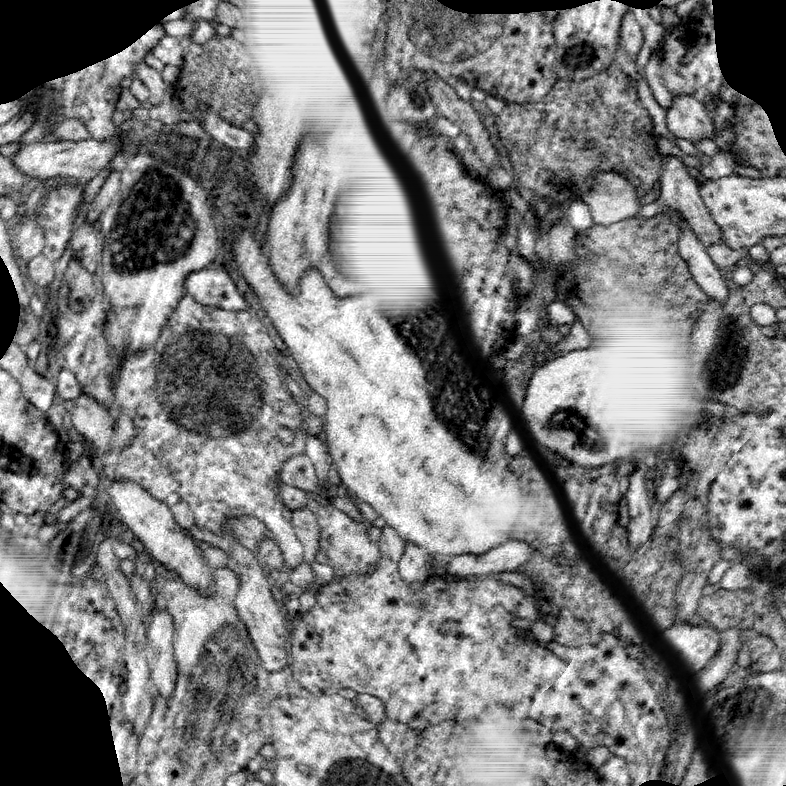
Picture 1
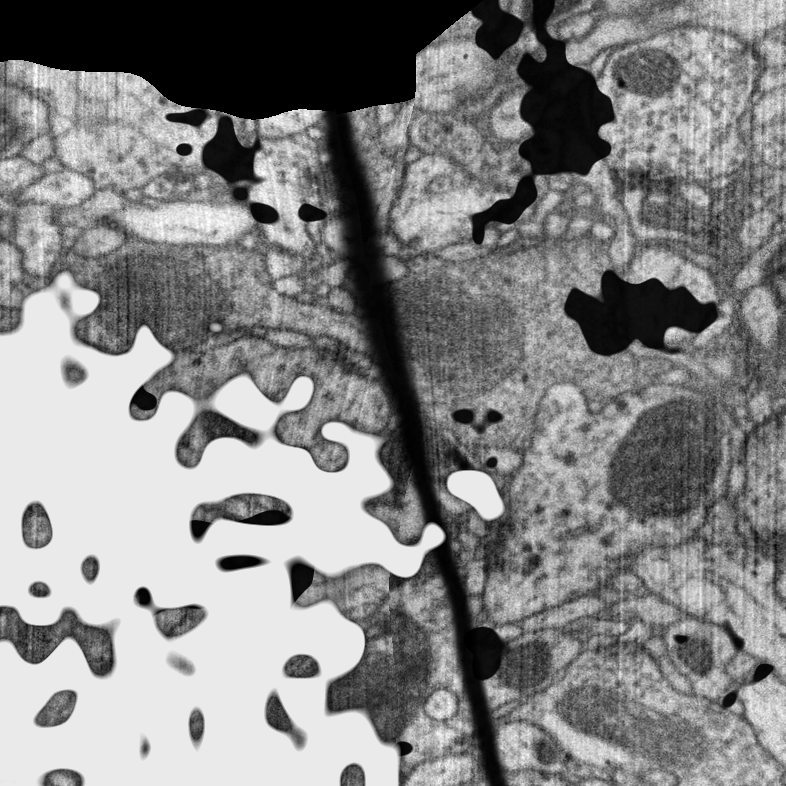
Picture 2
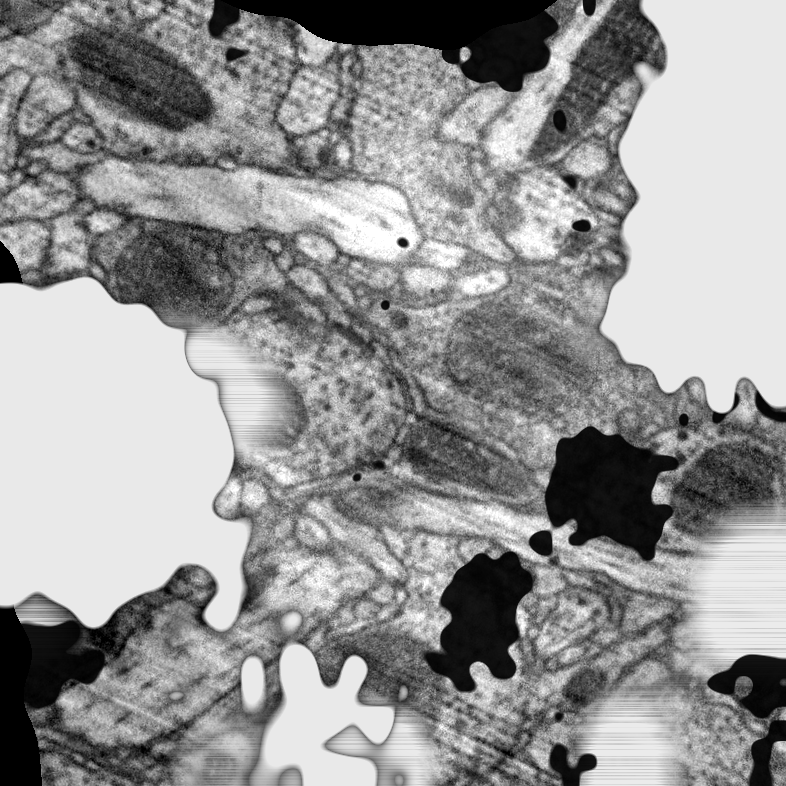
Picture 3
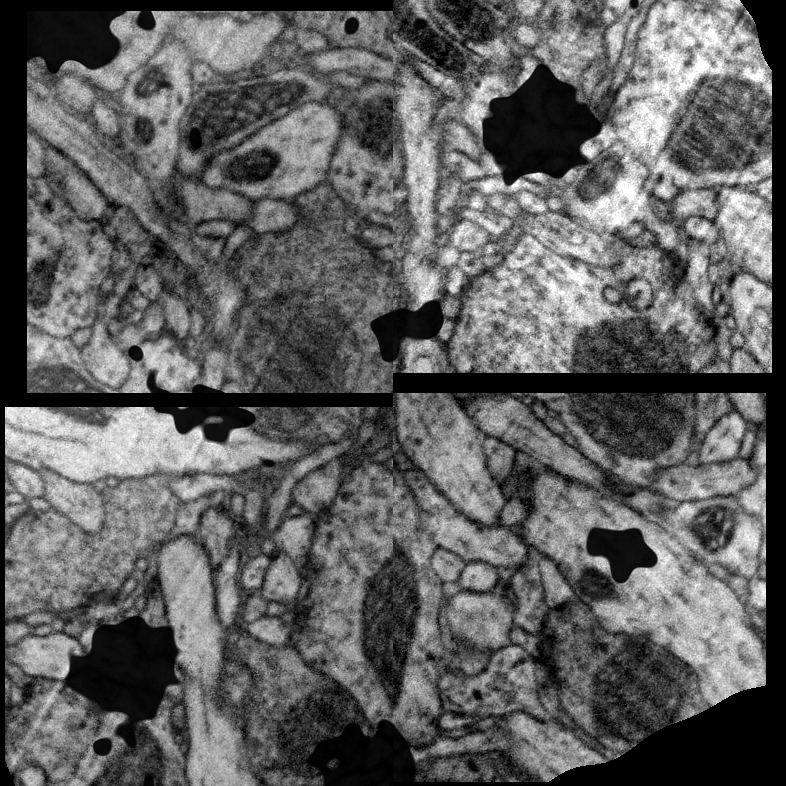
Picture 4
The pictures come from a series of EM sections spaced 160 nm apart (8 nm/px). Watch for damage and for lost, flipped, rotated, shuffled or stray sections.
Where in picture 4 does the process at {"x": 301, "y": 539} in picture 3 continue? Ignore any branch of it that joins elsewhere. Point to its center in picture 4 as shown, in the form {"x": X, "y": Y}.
{"x": 500, "y": 456}

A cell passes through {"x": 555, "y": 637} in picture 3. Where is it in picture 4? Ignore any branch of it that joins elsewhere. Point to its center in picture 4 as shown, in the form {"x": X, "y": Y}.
{"x": 566, "y": 236}

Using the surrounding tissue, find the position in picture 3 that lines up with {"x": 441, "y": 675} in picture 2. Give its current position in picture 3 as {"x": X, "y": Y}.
{"x": 453, "y": 704}

